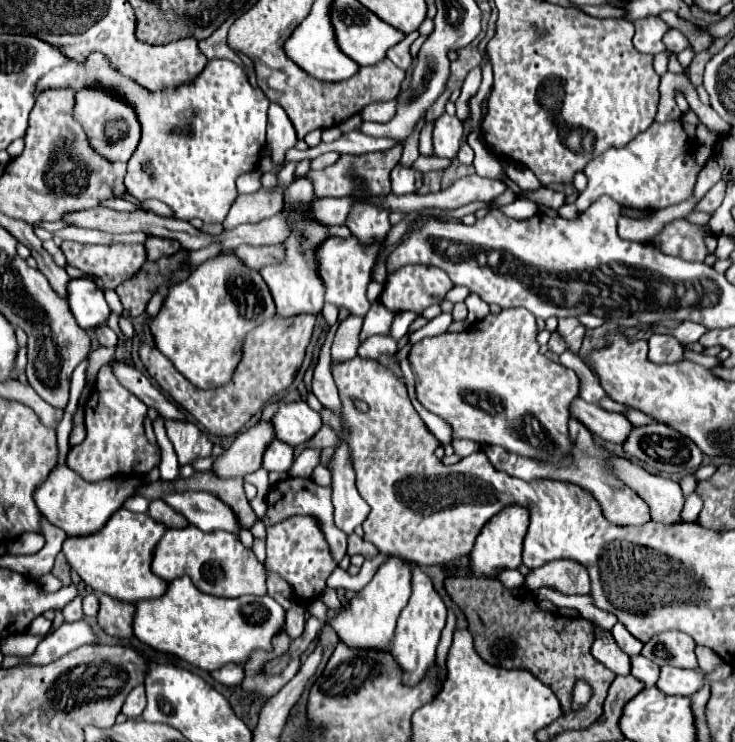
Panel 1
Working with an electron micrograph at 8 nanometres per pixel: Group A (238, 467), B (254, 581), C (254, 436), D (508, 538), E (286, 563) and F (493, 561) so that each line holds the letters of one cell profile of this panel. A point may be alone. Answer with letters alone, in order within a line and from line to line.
A C
B
D F
E

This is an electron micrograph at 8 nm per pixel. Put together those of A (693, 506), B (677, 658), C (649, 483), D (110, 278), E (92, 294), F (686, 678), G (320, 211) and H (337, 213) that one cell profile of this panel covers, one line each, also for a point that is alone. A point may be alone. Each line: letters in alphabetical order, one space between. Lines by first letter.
A
B
C
D
E
F
G H

